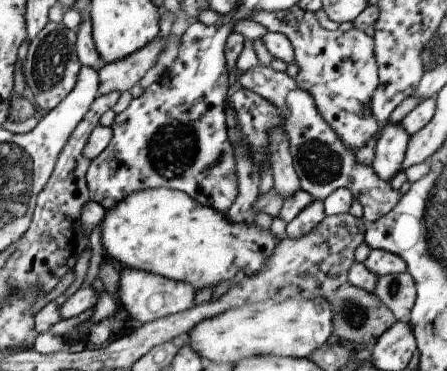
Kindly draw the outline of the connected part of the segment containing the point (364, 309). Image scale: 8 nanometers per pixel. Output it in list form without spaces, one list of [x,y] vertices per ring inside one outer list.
[[[347,282],[326,295],[331,311],[333,311],[333,334],[335,340],[355,341],[355,343],[365,343],[373,347],[378,337],[381,337],[393,323],[396,317],[387,305],[379,301],[379,297],[374,292],[365,291],[361,287],[355,287]]]

